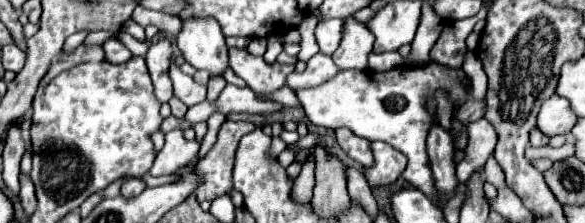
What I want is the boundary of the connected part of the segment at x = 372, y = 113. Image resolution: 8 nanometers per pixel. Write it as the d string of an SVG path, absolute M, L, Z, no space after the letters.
M437 62L423 66L399 66L389 72L371 72L371 70L343 70L335 78L317 88L297 90L297 98L305 104L305 114L311 124L321 128L349 128L353 134L367 140L381 140L403 152L409 162L403 178L437 202L433 188L429 158L425 152L425 138L433 124L437 124L437 100L435 92L445 90L453 108L461 106L469 98L469 76L461 68L449 68Z

